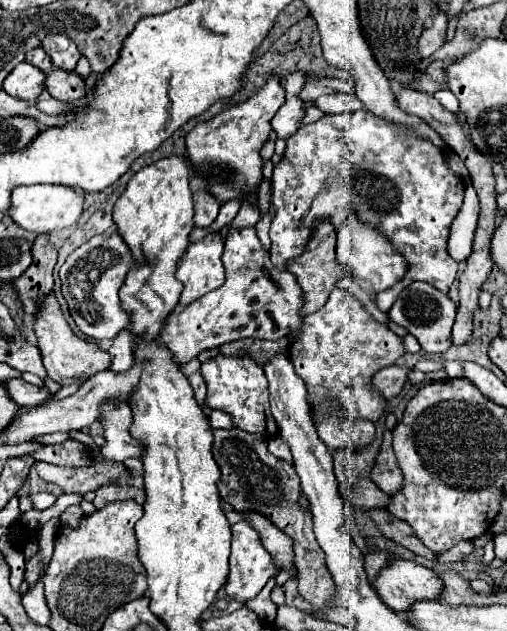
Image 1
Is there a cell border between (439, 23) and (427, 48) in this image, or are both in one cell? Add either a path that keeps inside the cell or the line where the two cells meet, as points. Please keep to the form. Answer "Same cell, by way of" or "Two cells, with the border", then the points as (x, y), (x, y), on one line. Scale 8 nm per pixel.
Same cell, by way of (434, 37)

